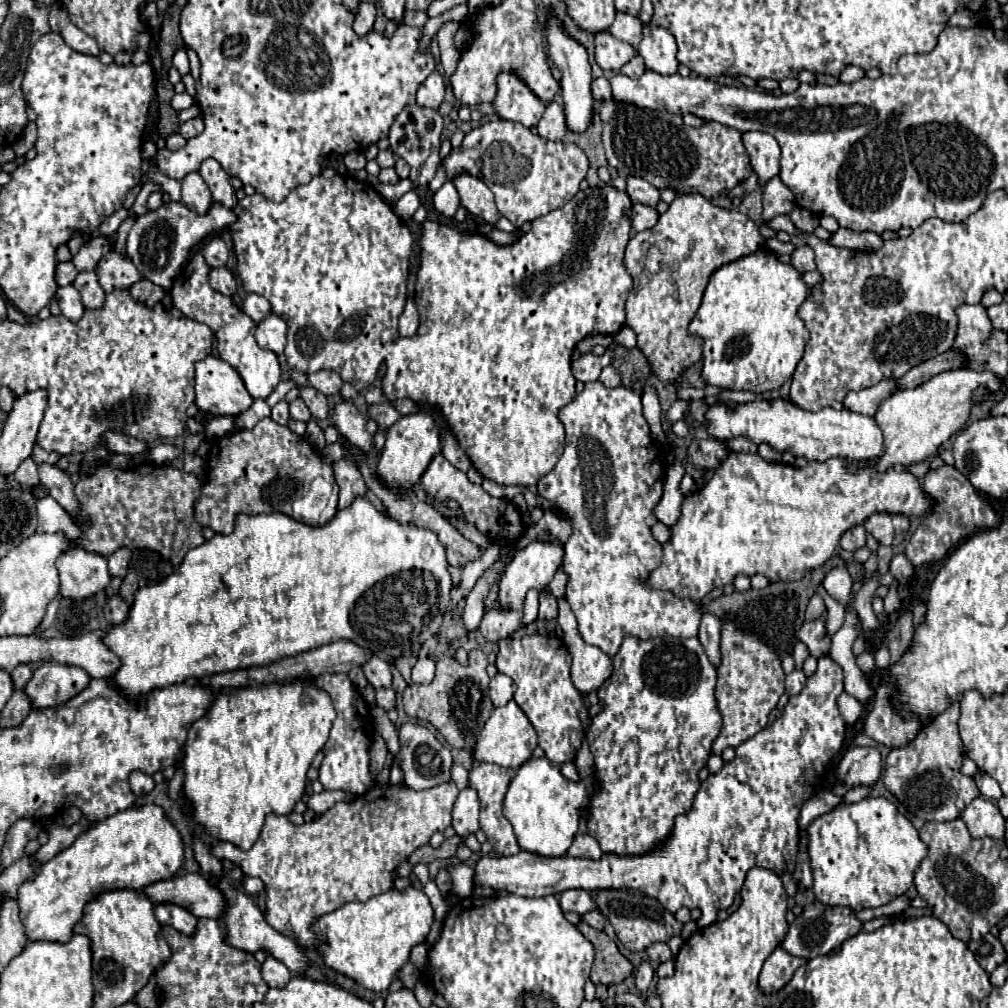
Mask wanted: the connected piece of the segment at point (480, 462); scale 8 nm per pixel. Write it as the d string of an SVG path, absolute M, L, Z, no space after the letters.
M613 186L605 188L587 188L579 190L573 200L569 200L563 208L549 212L533 222L533 228L519 236L517 242L509 246L497 246L487 236L479 234L459 234L449 226L441 226L437 222L423 222L423 238L421 238L421 262L417 270L417 294L415 302L419 308L419 330L413 338L399 338L397 342L387 344L387 370L383 376L383 392L387 400L411 398L417 404L429 402L441 406L451 432L455 434L459 446L467 452L471 464L479 470L483 478L489 478L503 486L523 486L531 488L553 470L565 446L565 430L557 418L561 406L569 404L575 398L575 378L571 374L571 354L579 340L595 334L617 334L625 326L625 302L633 290L633 280L623 264L623 252L631 238L629 226L631 200L625 192L615 190Z

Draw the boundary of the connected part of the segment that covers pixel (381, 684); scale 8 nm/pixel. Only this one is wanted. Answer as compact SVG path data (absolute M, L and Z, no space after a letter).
M371 656L371 660L367 660L367 664L363 664L361 668L363 668L367 682L373 688L389 688L391 686L391 666L389 666L389 662L381 660L379 656Z

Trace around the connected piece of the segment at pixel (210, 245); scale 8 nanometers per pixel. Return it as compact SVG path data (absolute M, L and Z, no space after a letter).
M215 236L211 238L203 248L201 248L203 256L205 256L205 262L211 266L211 268L219 268L219 266L225 266L227 258L229 258L229 250L225 246L225 242Z

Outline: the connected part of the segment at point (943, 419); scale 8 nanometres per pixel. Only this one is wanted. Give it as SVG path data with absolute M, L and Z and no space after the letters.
M969 368L941 372L931 380L919 384L917 388L903 388L897 390L891 398L887 398L877 414L875 420L885 436L885 454L875 462L879 470L887 470L895 464L915 464L925 460L933 454L939 446L947 444L951 436L963 430L965 422L969 420L973 408L973 392L975 388L987 388L989 394L999 394L1005 390L1005 380L995 376L993 372L975 372Z

